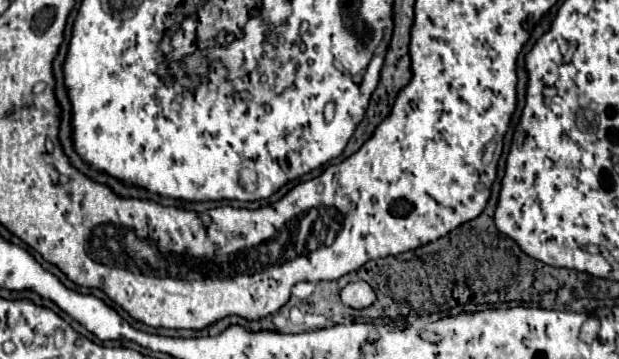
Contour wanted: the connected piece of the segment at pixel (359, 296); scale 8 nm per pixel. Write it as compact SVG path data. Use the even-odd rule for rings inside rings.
M353 281L341 289L341 301L353 309L365 309L365 307L373 305L375 295L373 295L373 289L369 287L369 283Z

